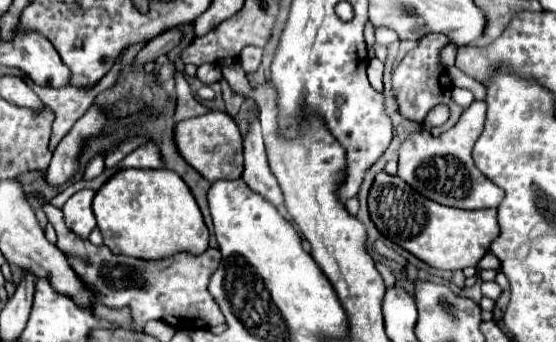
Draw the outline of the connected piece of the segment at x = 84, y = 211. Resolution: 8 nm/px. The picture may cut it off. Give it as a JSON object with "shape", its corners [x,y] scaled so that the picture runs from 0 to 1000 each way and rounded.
{"shape":[[[147,553],[140,564],[133,564],[119,599],[115,599],[115,640],[119,658],[144,687],[147,699],[162,687],[162,675],[173,664],[173,635],[165,623],[165,576],[173,570],[173,558],[165,553]]]}

